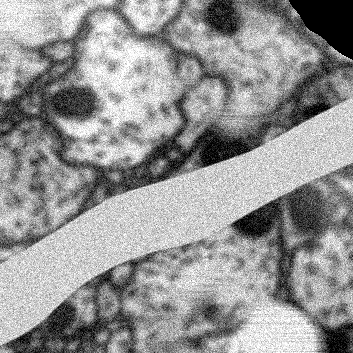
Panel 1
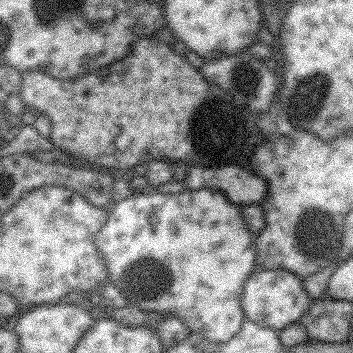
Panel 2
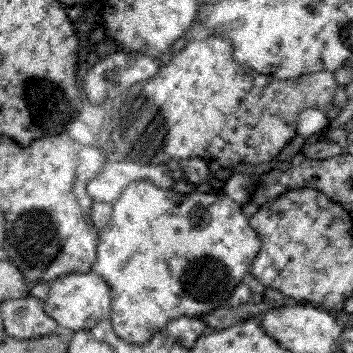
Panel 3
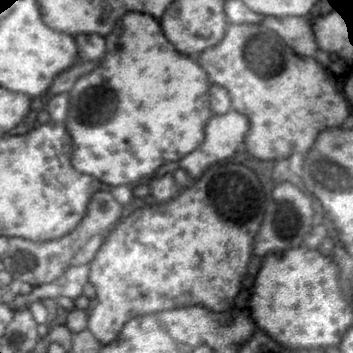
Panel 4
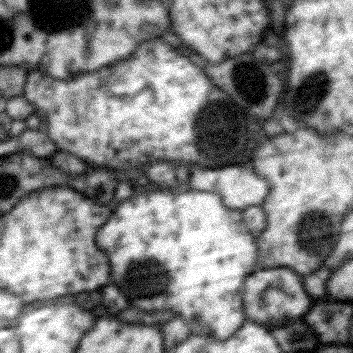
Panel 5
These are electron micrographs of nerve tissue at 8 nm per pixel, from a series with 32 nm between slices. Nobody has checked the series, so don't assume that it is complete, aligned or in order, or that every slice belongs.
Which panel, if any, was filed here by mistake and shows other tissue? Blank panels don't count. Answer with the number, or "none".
none

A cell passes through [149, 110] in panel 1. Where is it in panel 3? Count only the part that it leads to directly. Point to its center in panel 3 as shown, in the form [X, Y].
[165, 255]

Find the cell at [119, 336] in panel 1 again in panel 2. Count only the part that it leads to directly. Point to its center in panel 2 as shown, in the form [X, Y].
[16, 107]

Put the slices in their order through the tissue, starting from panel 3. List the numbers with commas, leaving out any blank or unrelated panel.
3, 2, 4, 5, 1

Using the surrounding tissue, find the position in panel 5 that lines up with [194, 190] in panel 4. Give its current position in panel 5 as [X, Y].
[185, 155]

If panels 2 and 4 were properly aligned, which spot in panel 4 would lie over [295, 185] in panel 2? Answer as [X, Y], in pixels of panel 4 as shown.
[272, 107]

